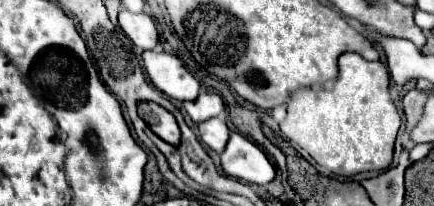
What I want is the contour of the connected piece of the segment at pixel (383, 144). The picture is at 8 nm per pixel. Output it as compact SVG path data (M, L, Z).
M342 53L340 75L330 91L298 89L290 97L288 115L280 123L282 135L340 177L388 169L400 129L400 115L388 93L388 79L388 69L380 61L366 61L358 53Z

